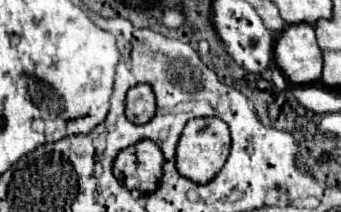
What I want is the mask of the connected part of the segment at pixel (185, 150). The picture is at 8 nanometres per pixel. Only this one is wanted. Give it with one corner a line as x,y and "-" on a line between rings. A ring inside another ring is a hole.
193,118
185,124
183,134
179,138
179,144
177,144
177,154
175,154
177,172
197,184
205,184
225,164
225,158
229,156
229,146
231,146
231,136
229,136
229,128
225,126
223,120
219,120
219,118

